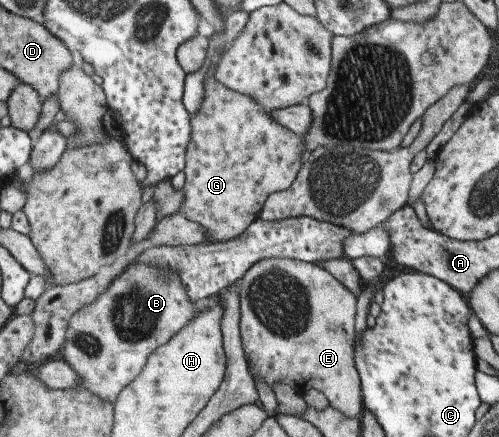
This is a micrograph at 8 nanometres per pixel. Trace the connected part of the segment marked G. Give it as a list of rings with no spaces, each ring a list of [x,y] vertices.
[[[217,64],[209,66],[203,83],[204,98],[191,116],[192,140],[186,146],[186,166],[183,170],[186,180],[182,190],[184,202],[179,212],[206,230],[208,243],[222,244],[237,239],[248,230],[250,224],[259,218],[268,196],[290,188],[304,164],[307,152],[304,139],[276,124],[276,120],[272,120],[270,113],[256,104],[256,100],[218,82],[216,67]]]

